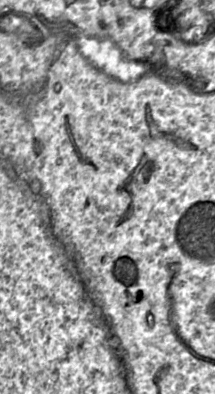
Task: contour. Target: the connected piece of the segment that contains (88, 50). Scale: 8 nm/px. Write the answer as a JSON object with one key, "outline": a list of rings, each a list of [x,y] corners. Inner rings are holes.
{"outline":[[[77,36],[76,46],[96,70],[120,83],[133,83],[150,72],[149,64],[127,57],[111,40]]]}

